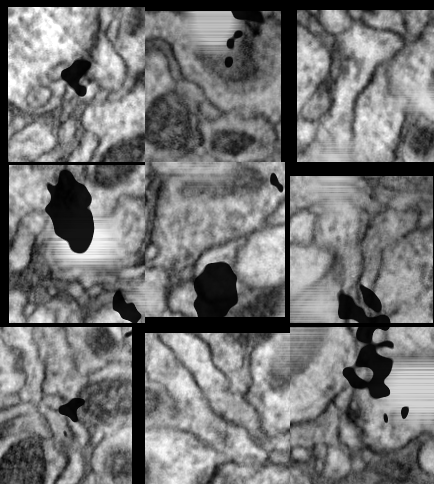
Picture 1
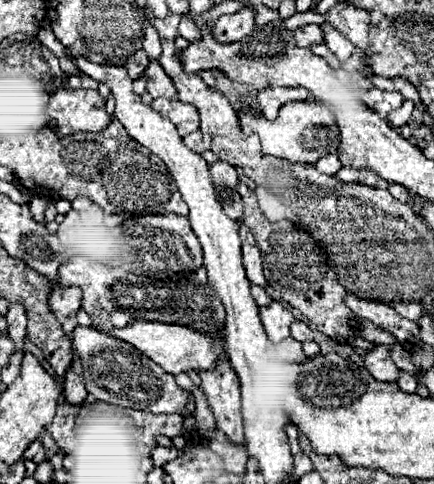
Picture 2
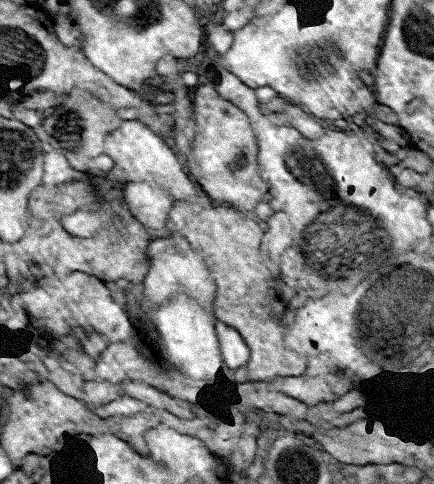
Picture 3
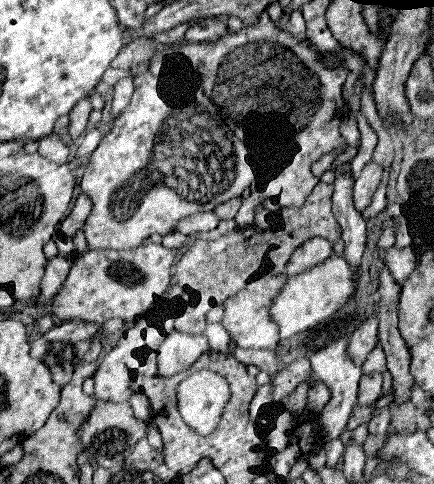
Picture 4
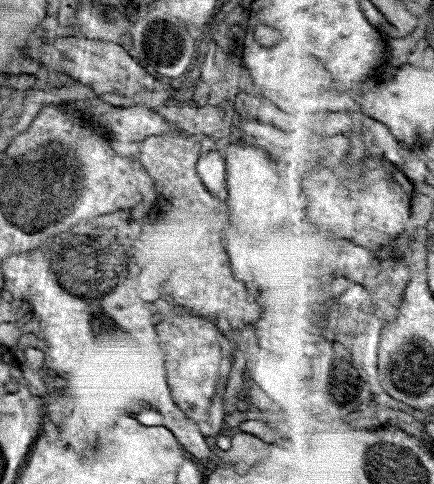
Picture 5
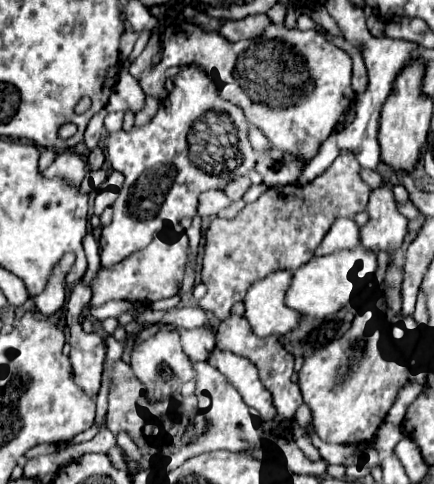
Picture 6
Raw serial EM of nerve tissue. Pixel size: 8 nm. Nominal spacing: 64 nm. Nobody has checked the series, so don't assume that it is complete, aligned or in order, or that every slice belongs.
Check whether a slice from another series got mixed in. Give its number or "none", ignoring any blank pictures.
2

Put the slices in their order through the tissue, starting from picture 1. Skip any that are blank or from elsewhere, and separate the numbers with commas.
1, 6, 5, 3, 4

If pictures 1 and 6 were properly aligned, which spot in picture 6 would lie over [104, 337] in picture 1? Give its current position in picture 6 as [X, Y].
[164, 370]

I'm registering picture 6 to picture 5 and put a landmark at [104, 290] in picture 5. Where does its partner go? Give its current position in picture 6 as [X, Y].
[199, 166]

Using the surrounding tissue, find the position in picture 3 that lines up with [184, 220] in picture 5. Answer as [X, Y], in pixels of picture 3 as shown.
[255, 295]

